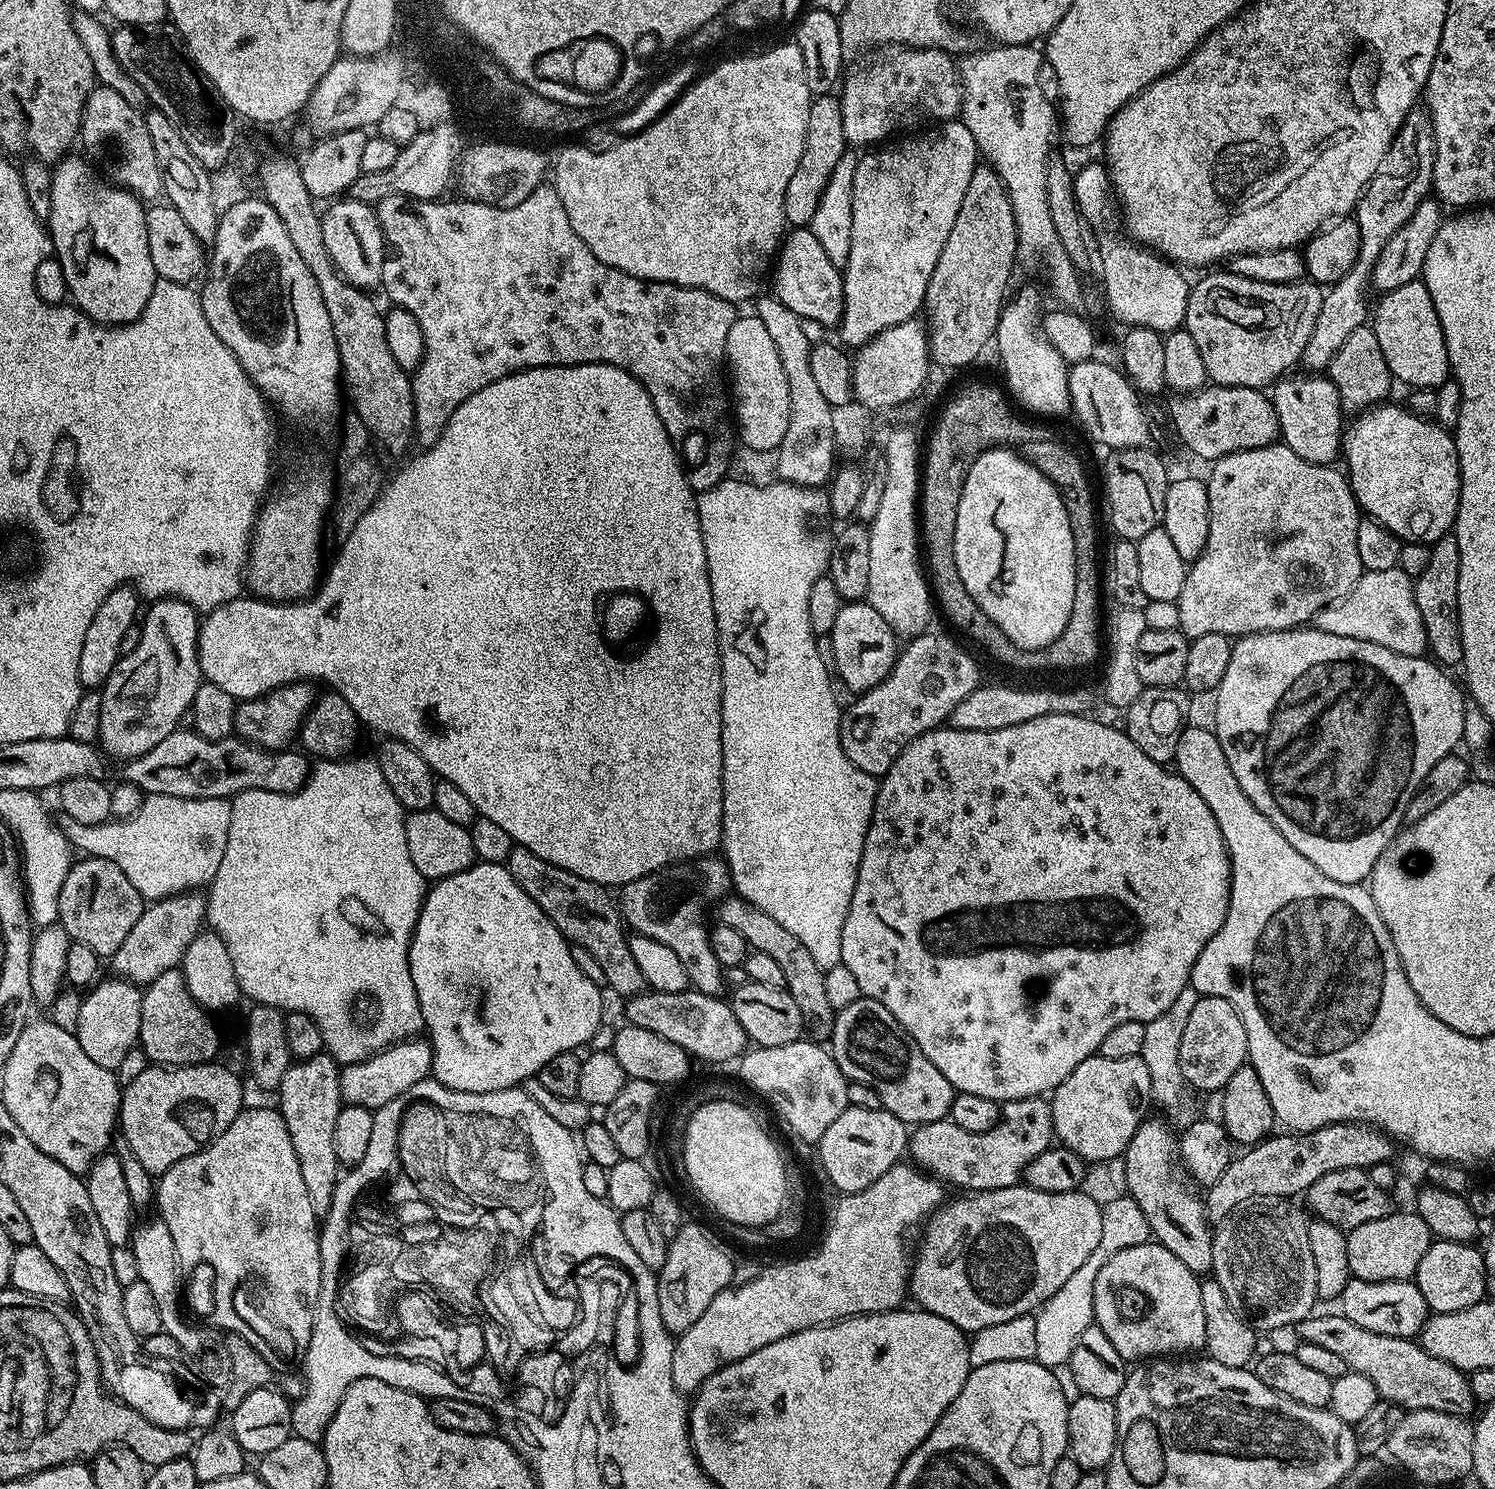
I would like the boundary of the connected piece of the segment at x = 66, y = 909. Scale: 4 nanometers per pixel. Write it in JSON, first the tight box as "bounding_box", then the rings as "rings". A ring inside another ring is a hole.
{"bounding_box":[58,856,146,958],"rings":[[[94,856],[80,859],[62,882],[58,923],[68,931],[72,942],[90,946],[101,958],[111,958],[126,942],[126,934],[134,930],[134,922],[142,918],[146,900],[114,862]]]}

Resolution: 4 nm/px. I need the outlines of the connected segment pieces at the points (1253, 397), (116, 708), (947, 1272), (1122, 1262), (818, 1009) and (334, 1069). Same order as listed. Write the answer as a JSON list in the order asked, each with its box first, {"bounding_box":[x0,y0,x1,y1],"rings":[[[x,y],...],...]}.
[{"bounding_box":[1172,383,1280,462],"rings":[[[1209,383],[1176,399],[1172,404],[1172,424],[1191,455],[1215,462],[1235,452],[1277,443],[1280,423],[1271,399],[1259,388]]]},{"bounding_box":[99,600,201,762],"rings":[[[157,600],[147,605],[140,624],[140,641],[134,651],[121,655],[116,669],[102,685],[101,696],[101,728],[99,743],[109,757],[117,756],[120,762],[133,760],[136,756],[146,754],[146,750],[154,750],[162,738],[181,727],[180,719],[189,715],[194,694],[200,688],[200,659],[198,658],[198,634],[201,617],[195,608],[185,600]]]},{"bounding_box":[908,1182,1103,1334],"rings":[[[1021,1182],[1009,1188],[998,1190],[986,1190],[985,1192],[973,1192],[971,1194],[960,1194],[957,1200],[949,1199],[940,1205],[923,1225],[924,1241],[920,1249],[915,1249],[914,1259],[910,1264],[910,1275],[908,1277],[908,1291],[911,1299],[916,1299],[923,1311],[930,1314],[938,1314],[938,1318],[946,1318],[954,1326],[958,1326],[965,1334],[973,1334],[984,1330],[988,1326],[997,1326],[998,1323],[1008,1322],[1010,1319],[1018,1318],[1035,1313],[1054,1295],[1060,1287],[1064,1286],[1066,1280],[1075,1272],[1085,1267],[1087,1260],[1094,1257],[1094,1246],[1098,1246],[1098,1238],[1102,1238],[1102,1214],[1103,1207],[1082,1192],[1047,1192],[1046,1190],[1034,1190],[1027,1184]]]},{"bounding_box":[1093,1242,1206,1362],"rings":[[[1149,1242],[1118,1250],[1095,1269],[1093,1314],[1094,1324],[1110,1338],[1110,1346],[1126,1362],[1148,1362],[1153,1358],[1172,1358],[1177,1354],[1196,1354],[1206,1338],[1206,1314],[1202,1314],[1202,1294],[1197,1273],[1191,1272],[1178,1257],[1161,1244]]]},{"bounding_box":[714,895,834,1037],"rings":[[[738,895],[725,896],[719,904],[715,905],[714,916],[719,923],[739,930],[742,938],[746,938],[751,951],[770,954],[770,958],[778,962],[784,975],[784,988],[794,998],[805,1025],[809,1029],[813,1028],[818,1035],[827,1037],[832,1030],[834,1009],[830,1006],[826,995],[825,969],[820,968],[818,962],[814,962],[810,950],[806,950],[806,946],[802,946],[802,942],[798,942],[798,938],[794,938],[794,934],[790,934],[786,926],[781,926],[776,919],[770,918],[766,910],[758,910],[758,906],[754,906],[749,900],[744,900]]]},{"bounding_box":[278,1051,342,1220],"rings":[[[322,1051],[291,1064],[278,1089],[278,1111],[286,1122],[286,1130],[290,1130],[290,1142],[294,1142],[294,1154],[298,1154],[298,1167],[302,1169],[302,1182],[318,1220],[329,1213],[342,1172],[340,1159],[334,1154],[334,1125],[342,1107],[340,1069],[341,1065]]]}]

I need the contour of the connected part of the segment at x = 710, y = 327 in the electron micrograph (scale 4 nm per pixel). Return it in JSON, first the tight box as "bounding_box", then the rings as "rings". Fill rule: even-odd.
{"bounding_box":[375,186,738,494],"rings":[[[541,186],[535,188],[530,194],[530,198],[526,198],[526,202],[518,202],[518,206],[510,206],[509,208],[495,208],[492,204],[483,204],[477,200],[465,200],[463,198],[455,198],[456,200],[445,199],[441,202],[435,200],[412,200],[409,196],[387,196],[382,198],[379,204],[375,205],[376,217],[380,223],[380,229],[384,231],[385,241],[390,245],[386,252],[386,259],[382,266],[382,278],[380,279],[380,288],[382,292],[392,299],[391,303],[398,308],[405,308],[410,314],[414,314],[414,318],[418,318],[418,326],[422,326],[422,338],[424,339],[424,357],[416,368],[415,372],[411,373],[410,379],[412,382],[412,394],[414,396],[414,422],[416,423],[416,431],[414,433],[415,443],[421,449],[429,448],[434,442],[438,442],[438,438],[442,434],[442,430],[446,430],[448,420],[454,414],[454,410],[458,410],[458,406],[462,406],[462,402],[466,402],[466,398],[470,398],[470,394],[478,394],[478,390],[482,390],[482,386],[486,386],[490,382],[494,382],[503,376],[509,376],[512,372],[523,372],[525,368],[546,368],[557,364],[613,364],[622,370],[626,370],[634,377],[638,383],[650,394],[650,398],[654,402],[654,410],[658,410],[658,418],[662,418],[662,426],[666,426],[666,434],[671,438],[672,444],[676,447],[676,451],[687,471],[688,484],[692,491],[699,494],[710,490],[714,486],[718,486],[728,476],[728,467],[732,452],[735,451],[738,445],[738,432],[734,427],[734,412],[730,407],[730,392],[726,387],[726,334],[730,334],[730,326],[736,321],[738,312],[729,300],[718,298],[714,294],[710,294],[701,288],[683,288],[680,284],[670,284],[667,282],[649,282],[647,280],[639,280],[637,276],[626,274],[617,268],[606,266],[596,255],[590,250],[590,246],[586,246],[586,242],[582,242],[582,238],[578,238],[578,234],[574,234],[574,226],[570,226],[570,218],[566,218],[566,206],[562,206],[562,202],[558,198],[555,187]]]}

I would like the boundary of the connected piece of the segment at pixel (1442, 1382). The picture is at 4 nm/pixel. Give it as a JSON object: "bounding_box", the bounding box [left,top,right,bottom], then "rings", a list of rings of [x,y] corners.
{"bounding_box":[1294,1314,1474,1418],"rings":[[[1341,1314],[1310,1315],[1295,1325],[1294,1332],[1300,1335],[1299,1339],[1303,1342],[1314,1342],[1314,1346],[1322,1346],[1325,1350],[1339,1354],[1346,1362],[1348,1371],[1370,1378],[1381,1400],[1387,1400],[1389,1404],[1398,1404],[1405,1410],[1442,1410],[1446,1414],[1465,1418],[1473,1415],[1474,1401],[1468,1376],[1450,1366],[1450,1362],[1442,1362],[1442,1358],[1426,1354],[1426,1350],[1415,1339],[1403,1340],[1387,1337],[1386,1334],[1374,1334]]]}

